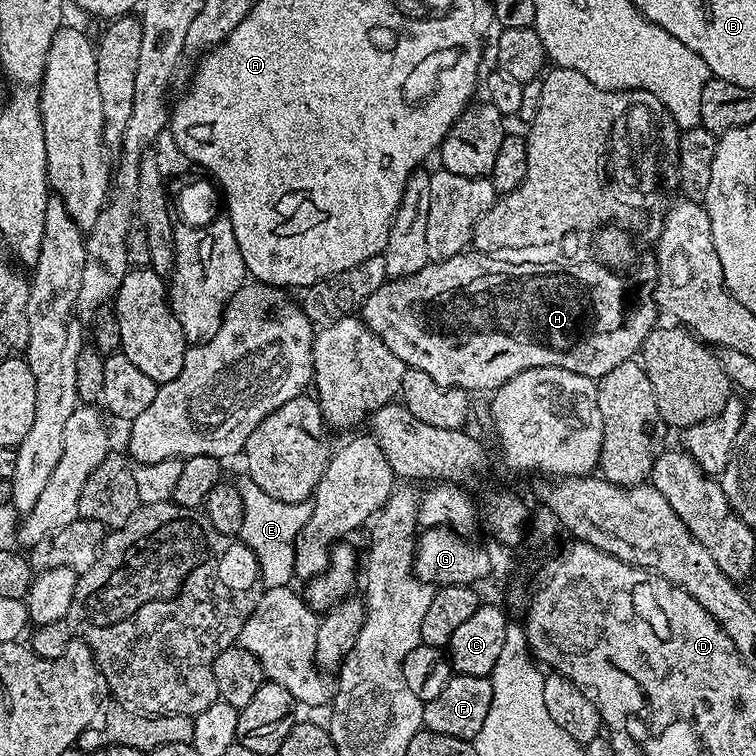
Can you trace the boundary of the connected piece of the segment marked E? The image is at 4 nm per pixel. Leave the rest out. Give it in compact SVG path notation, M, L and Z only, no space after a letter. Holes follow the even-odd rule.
M246 480L239 487L242 494L244 521L239 539L254 553L260 567L260 583L264 588L289 587L296 576L294 558L296 542L300 532L312 513L309 501L302 503L286 503L266 494L256 483ZM244 483L244 484L243 484Z

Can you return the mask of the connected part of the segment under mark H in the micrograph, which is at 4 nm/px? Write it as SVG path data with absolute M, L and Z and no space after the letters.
M465 250L454 258L429 262L422 270L409 276L390 278L378 290L374 290L374 294L370 294L370 298L366 298L366 302L361 306L359 319L364 321L371 332L378 334L386 342L386 346L390 346L390 350L398 354L398 358L402 358L405 368L422 370L425 374L430 374L430 378L434 378L438 386L462 388L469 394L491 394L510 378L522 374L522 370L531 368L561 368L597 381L601 376L610 374L614 366L622 366L622 362L633 359L639 353L646 337L657 327L658 309L655 299L649 292L649 281L647 284L646 281L640 280L636 288L632 288L631 282L624 277L626 275L592 258L580 260L577 264L538 264L532 260L524 260L519 264L516 260L519 259L501 258L496 254Z

